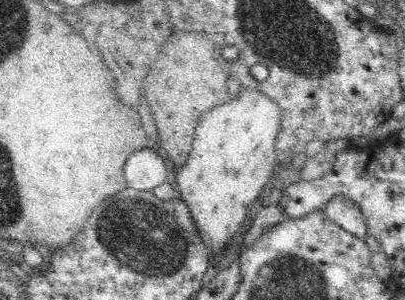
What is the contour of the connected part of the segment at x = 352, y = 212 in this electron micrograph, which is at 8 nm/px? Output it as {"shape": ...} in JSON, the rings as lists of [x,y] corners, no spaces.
{"shape":[[[335,195],[324,206],[323,212],[347,232],[366,240],[368,228],[360,206],[347,195]]]}

